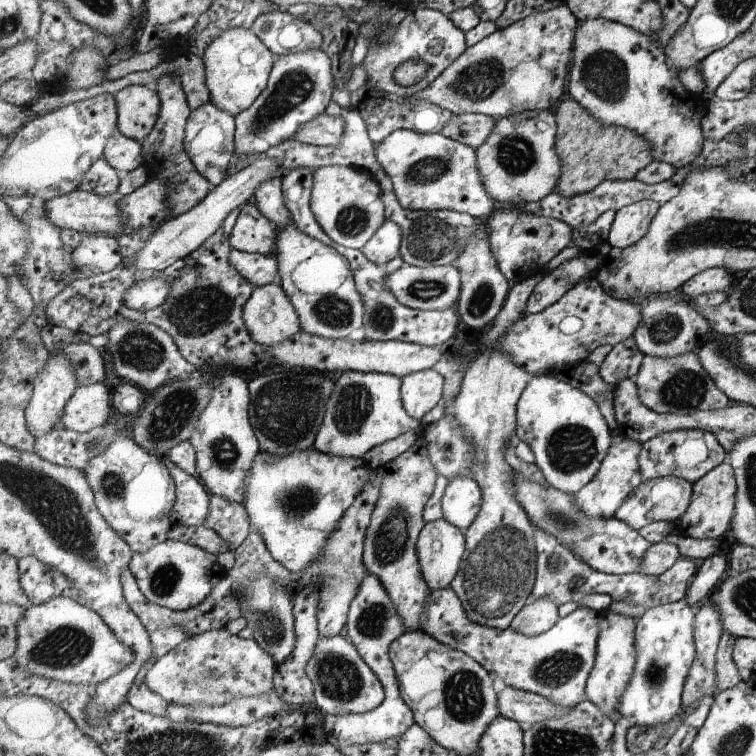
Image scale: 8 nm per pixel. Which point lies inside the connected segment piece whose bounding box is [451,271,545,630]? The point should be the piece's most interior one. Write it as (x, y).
(499, 570)

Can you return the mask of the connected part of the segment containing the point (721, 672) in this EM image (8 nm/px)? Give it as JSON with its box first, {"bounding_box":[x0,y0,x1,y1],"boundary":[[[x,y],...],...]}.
{"bounding_box":[716,631,741,695],"boundary":[[[724,631],[721,642],[719,644],[719,650],[717,655],[717,686],[719,687],[719,691],[716,693],[718,695],[720,692],[725,692],[725,690],[729,690],[729,688],[735,688],[741,681],[741,674],[739,672],[739,668],[737,668],[737,664],[734,659],[734,648],[736,646],[736,642],[738,640],[738,636],[733,636],[731,632]]]}

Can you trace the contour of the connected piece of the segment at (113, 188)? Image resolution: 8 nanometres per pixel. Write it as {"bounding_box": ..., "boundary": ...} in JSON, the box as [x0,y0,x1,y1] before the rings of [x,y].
{"bounding_box":[79,158,122,196],"boundary":[[[101,158],[91,166],[79,189],[91,191],[101,196],[118,195],[122,181],[122,172],[111,166],[111,163]]]}

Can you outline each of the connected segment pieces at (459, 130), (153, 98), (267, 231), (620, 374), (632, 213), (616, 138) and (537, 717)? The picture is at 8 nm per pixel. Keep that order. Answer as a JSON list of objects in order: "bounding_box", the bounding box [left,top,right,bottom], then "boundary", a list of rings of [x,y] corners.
[{"bounding_box":[442,113,498,149],"boundary":[[[481,113],[455,114],[442,133],[456,141],[478,149],[495,130],[498,119]]]},{"bounding_box":[114,85,162,141],"boundary":[[[129,85],[114,96],[118,104],[118,131],[138,141],[153,132],[162,101],[152,86]]]},{"bounding_box":[231,201,278,255],"boundary":[[[255,201],[242,206],[231,234],[231,246],[241,252],[269,255],[278,242],[277,226],[265,216]]]},{"bounding_box":[600,337,645,386],"boundary":[[[634,337],[617,344],[600,366],[600,374],[611,386],[618,386],[627,378],[635,379],[645,358]]]},{"bounding_box":[609,199,661,249],"boundary":[[[643,199],[619,210],[611,228],[609,243],[622,249],[637,244],[650,231],[651,222],[661,205],[655,199]]]},{"bounding_box":[555,98,654,196],"boundary":[[[563,98],[555,110],[558,119],[558,148],[563,172],[555,192],[561,196],[577,196],[593,190],[603,181],[630,181],[654,161],[653,148],[645,136],[630,128],[605,126],[579,101]]]},{"bounding_box":[498,685,570,724],"boundary":[[[506,685],[498,692],[499,714],[517,722],[535,724],[551,718],[565,716],[570,710],[549,702],[547,698],[534,692],[527,692]]]}]

